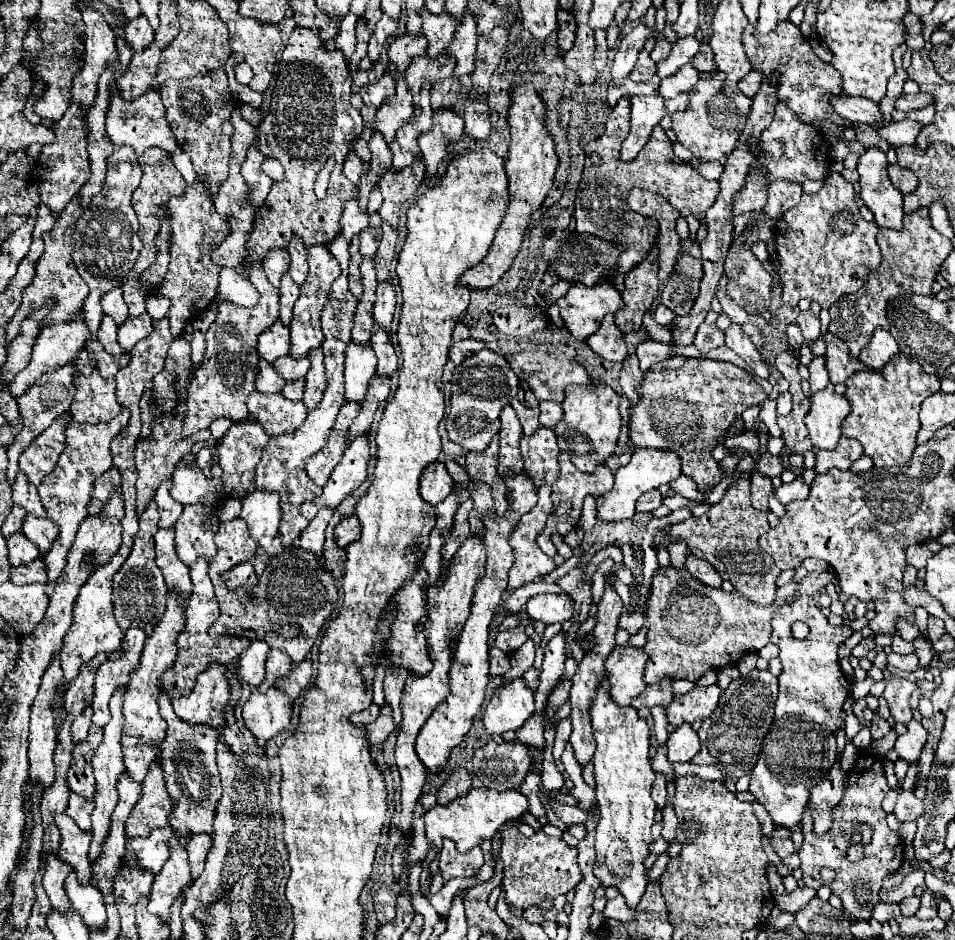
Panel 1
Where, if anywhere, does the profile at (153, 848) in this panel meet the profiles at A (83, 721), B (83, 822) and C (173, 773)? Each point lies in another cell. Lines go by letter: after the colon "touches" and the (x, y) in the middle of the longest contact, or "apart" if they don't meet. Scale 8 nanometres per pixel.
A: apart
B: apart
C: touches (172, 830)

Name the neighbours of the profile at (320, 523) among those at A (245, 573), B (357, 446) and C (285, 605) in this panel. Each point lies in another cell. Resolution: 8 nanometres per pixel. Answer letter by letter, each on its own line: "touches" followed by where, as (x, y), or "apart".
A: apart
B: touches (320, 510)
C: touches (307, 549)

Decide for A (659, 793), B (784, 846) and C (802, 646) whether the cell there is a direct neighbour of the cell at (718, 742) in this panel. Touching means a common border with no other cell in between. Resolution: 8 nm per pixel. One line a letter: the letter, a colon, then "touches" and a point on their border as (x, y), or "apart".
A: apart
B: apart
C: touches (769, 727)

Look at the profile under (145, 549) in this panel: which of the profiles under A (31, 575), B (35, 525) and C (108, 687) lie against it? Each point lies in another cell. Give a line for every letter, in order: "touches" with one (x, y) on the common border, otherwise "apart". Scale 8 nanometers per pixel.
A: apart
B: apart
C: touches (137, 627)

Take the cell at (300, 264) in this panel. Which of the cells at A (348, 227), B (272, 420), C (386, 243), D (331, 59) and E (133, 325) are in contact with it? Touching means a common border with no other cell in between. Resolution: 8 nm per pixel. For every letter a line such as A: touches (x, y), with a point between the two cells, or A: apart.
A: apart
B: apart
C: apart
D: touches (300, 238)
E: apart

